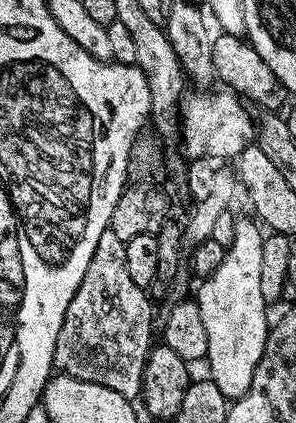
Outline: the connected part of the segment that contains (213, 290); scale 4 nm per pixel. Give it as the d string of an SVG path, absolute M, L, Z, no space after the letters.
M237 219L234 226L234 242L230 242L226 249L222 266L218 266L214 274L203 277L201 284L204 285L194 293L198 310L202 310L202 322L206 325L207 375L229 401L237 400L242 394L246 394L246 390L250 390L250 378L254 378L254 370L264 353L270 327L269 305L262 298L262 242L265 233L261 225L255 219L252 220Z

